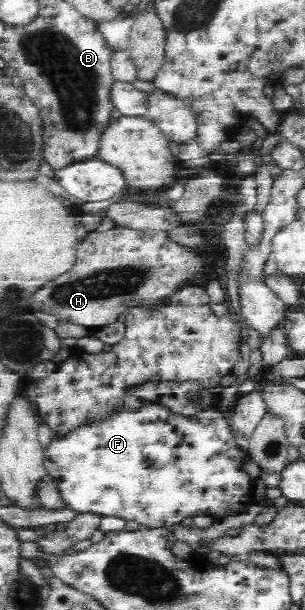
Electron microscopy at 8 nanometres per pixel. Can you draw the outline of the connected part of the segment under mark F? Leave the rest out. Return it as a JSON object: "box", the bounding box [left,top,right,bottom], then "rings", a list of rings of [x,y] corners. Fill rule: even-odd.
{"box":[42,391,256,528],"rings":[[[214,391],[209,393],[208,406],[203,408],[203,411],[198,411],[194,416],[186,416],[174,411],[171,411],[167,406],[158,404],[152,400],[146,400],[139,405],[139,409],[130,409],[129,405],[125,403],[118,404],[112,412],[105,414],[97,414],[87,418],[81,422],[81,425],[76,425],[73,429],[66,432],[57,432],[56,435],[42,448],[43,461],[46,472],[53,478],[56,485],[56,490],[60,499],[60,504],[63,508],[72,509],[78,514],[95,514],[96,516],[105,517],[121,517],[126,521],[135,521],[141,524],[144,528],[169,528],[177,521],[183,521],[188,516],[196,515],[210,515],[212,517],[219,517],[220,520],[227,519],[227,517],[235,517],[245,513],[250,504],[256,502],[255,492],[253,492],[254,479],[247,473],[243,464],[248,459],[246,450],[239,449],[237,444],[233,441],[227,424],[224,422],[223,416],[215,406]],[[163,447],[171,449],[171,457],[162,468],[153,468],[151,459],[149,459],[149,451],[151,455],[155,453],[155,449],[159,449],[163,453]]]}

